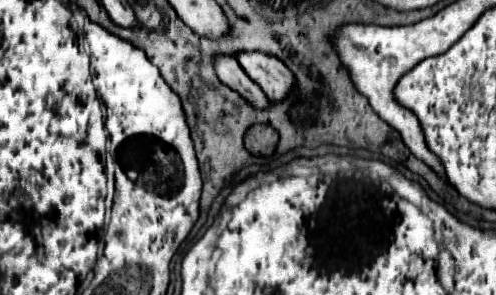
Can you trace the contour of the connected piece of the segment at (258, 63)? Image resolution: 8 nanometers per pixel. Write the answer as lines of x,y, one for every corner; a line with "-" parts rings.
253,51
247,55
237,55
237,61
245,73
265,91
269,101
285,101
289,91
293,91
297,85
293,73
289,73
285,63
273,55

